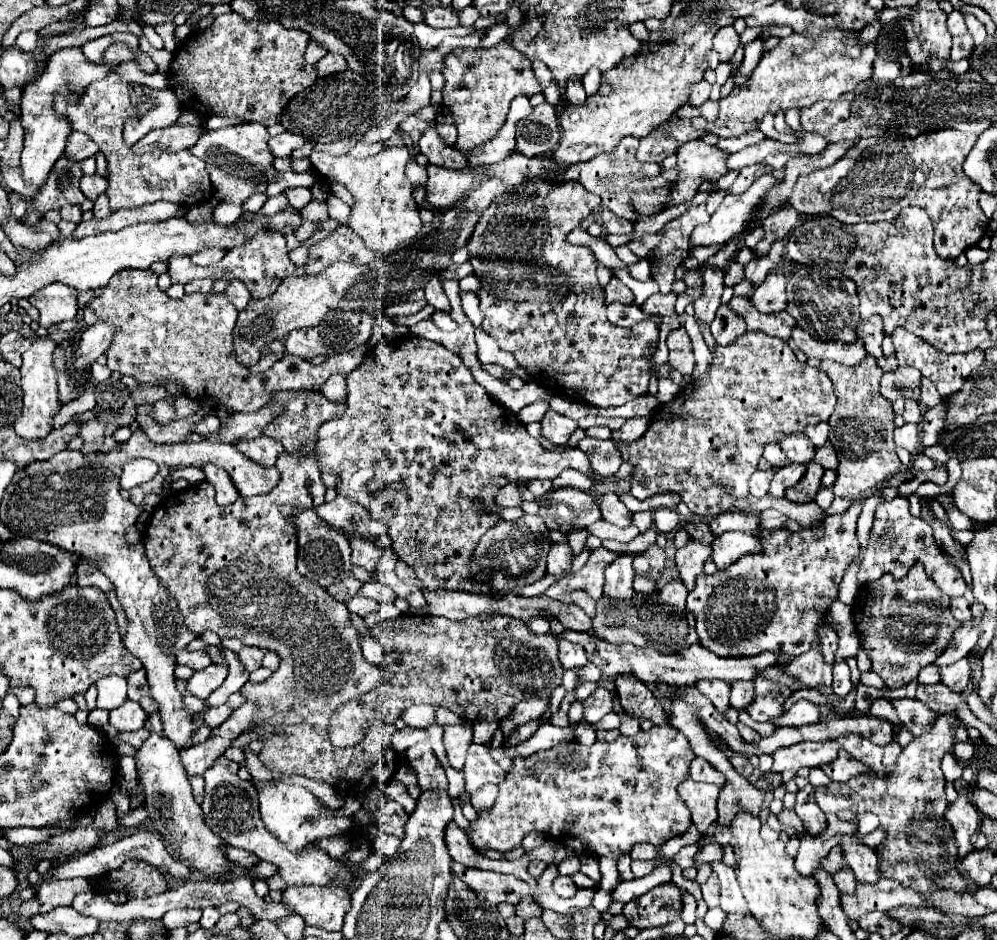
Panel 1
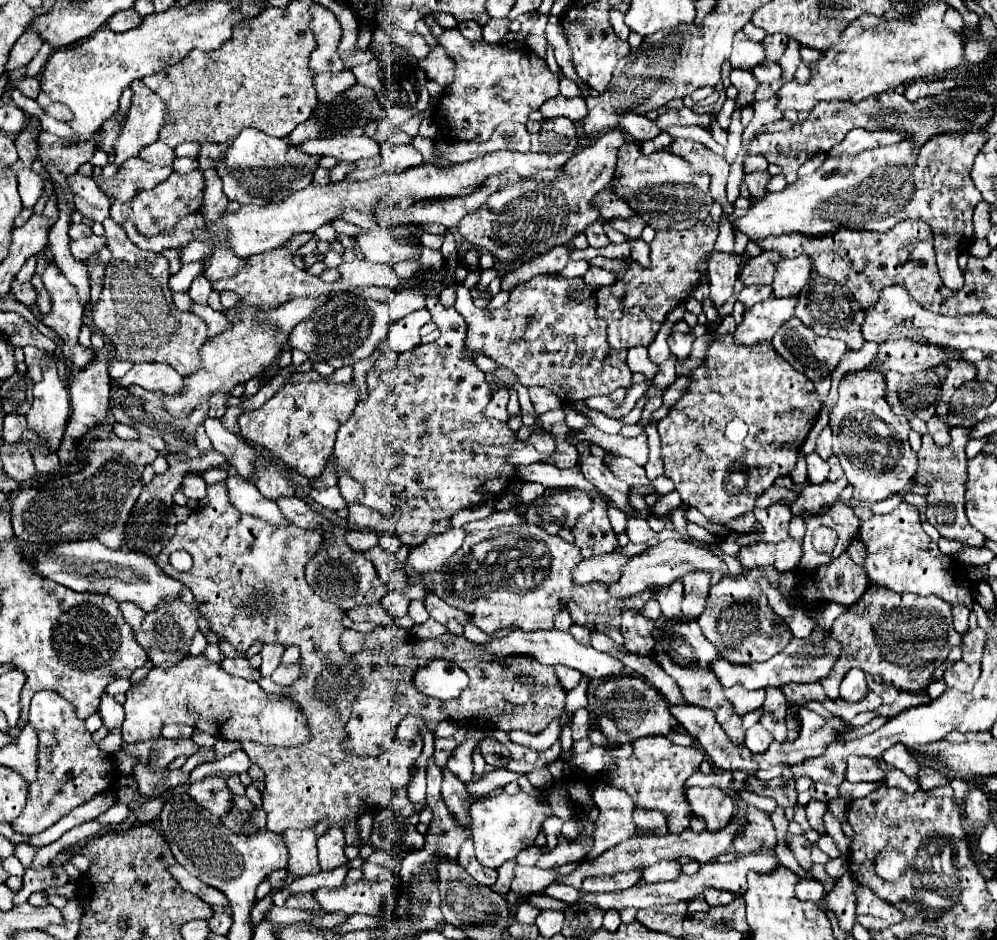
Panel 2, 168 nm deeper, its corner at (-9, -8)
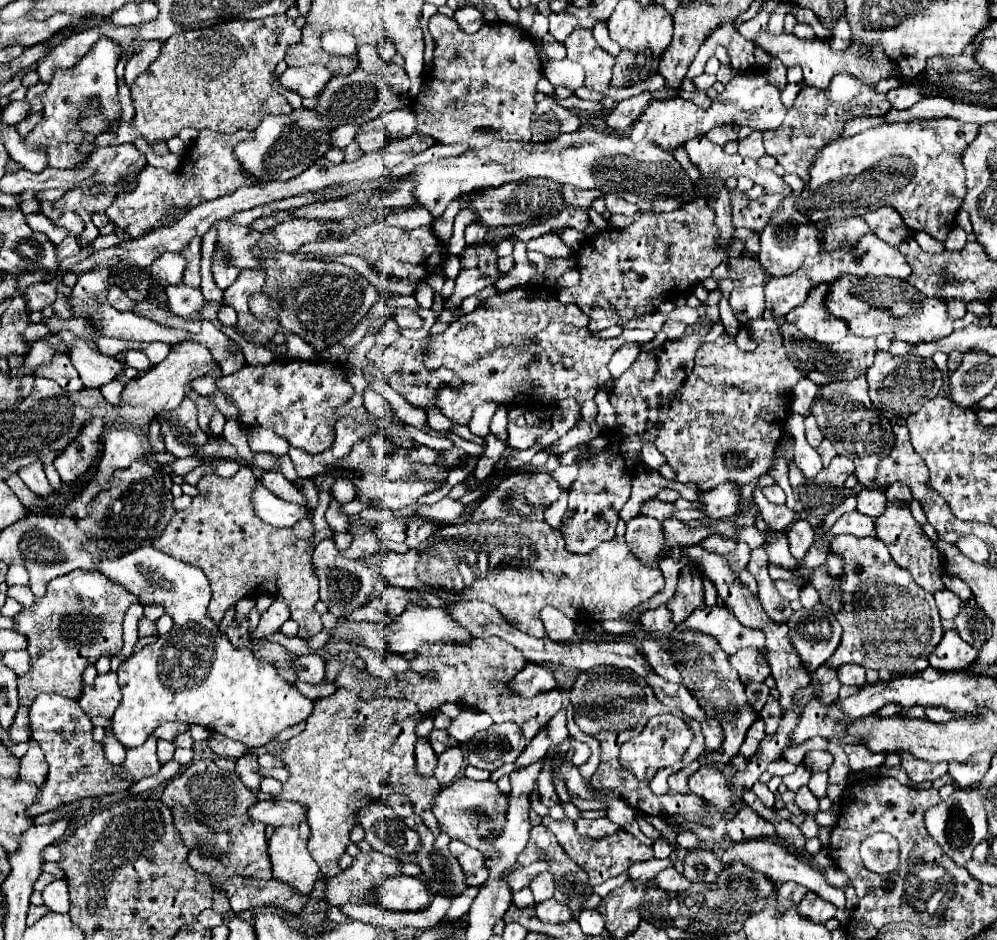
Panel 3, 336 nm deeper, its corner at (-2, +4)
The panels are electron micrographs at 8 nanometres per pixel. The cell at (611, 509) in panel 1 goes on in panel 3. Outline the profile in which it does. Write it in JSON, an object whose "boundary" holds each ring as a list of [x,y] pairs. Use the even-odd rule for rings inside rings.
{"boundary":[[[638,516],[626,524],[626,544],[630,552],[644,564],[656,564],[666,558],[662,522]]]}

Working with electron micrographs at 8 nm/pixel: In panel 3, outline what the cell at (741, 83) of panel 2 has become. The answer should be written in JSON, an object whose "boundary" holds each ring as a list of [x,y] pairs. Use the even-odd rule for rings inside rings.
{"boundary":[[[736,74],[726,86],[720,96],[714,98],[712,106],[707,109],[698,108],[696,104],[682,100],[682,98],[666,98],[666,100],[652,100],[640,118],[634,122],[630,130],[630,138],[634,142],[648,140],[662,150],[674,150],[676,146],[684,144],[686,140],[704,136],[717,125],[750,126],[754,130],[774,130],[782,124],[786,116],[786,108],[780,102],[780,90],[764,76],[746,76]]]}

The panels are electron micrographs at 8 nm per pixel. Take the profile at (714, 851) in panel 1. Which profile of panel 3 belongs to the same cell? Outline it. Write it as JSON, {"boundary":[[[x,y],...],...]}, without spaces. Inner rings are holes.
{"boundary":[[[652,858],[648,862],[634,862],[628,868],[628,878],[634,880],[634,882],[646,882],[646,880],[654,878],[658,872],[662,872],[664,868],[670,868],[670,866],[674,866],[670,858],[666,858],[666,860]]]}

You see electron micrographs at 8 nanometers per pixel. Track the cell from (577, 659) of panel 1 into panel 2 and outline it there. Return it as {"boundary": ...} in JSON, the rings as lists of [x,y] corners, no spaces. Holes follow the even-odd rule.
{"boundary":[[[555,666],[555,672],[557,672],[559,682],[565,690],[571,690],[583,678],[583,674],[579,674],[579,670],[571,670],[567,666]]]}

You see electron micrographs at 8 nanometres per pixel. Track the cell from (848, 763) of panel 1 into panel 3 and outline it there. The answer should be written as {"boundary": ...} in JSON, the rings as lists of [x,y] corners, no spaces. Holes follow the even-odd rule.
{"boundary":[[[852,744],[852,746],[844,746],[844,752],[850,760],[850,770],[852,772],[860,772],[860,770],[870,770],[870,768],[878,768],[884,764],[884,754],[876,754],[872,750],[868,750],[862,744]]]}

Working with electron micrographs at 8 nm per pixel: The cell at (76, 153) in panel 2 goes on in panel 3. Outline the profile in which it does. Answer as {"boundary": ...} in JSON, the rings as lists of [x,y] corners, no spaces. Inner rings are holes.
{"boundary":[[[40,113],[30,114],[30,116],[26,116],[20,124],[16,124],[16,130],[18,130],[18,134],[24,138],[34,126],[40,121]]]}

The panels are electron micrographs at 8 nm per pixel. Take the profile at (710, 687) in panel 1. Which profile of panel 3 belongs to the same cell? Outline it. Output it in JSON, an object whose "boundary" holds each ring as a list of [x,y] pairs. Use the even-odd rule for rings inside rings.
{"boundary":[[[742,648],[734,656],[730,656],[730,664],[738,672],[744,684],[764,682],[770,676],[768,662],[758,662],[758,656],[760,650],[752,650],[752,648]]]}

